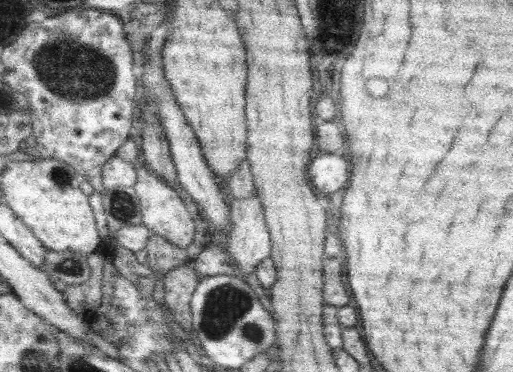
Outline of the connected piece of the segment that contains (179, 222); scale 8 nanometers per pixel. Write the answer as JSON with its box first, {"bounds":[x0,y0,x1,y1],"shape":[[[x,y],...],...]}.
{"bounds":[133,155,196,249],"shape":[[[142,155],[139,156],[139,165],[135,170],[137,178],[133,189],[138,197],[141,216],[139,222],[144,224],[151,234],[169,240],[176,247],[186,249],[195,241],[194,235],[196,235],[196,222],[190,215],[190,211],[186,209],[186,203],[182,201],[177,191],[169,186],[168,182],[148,170],[143,163]]]}

